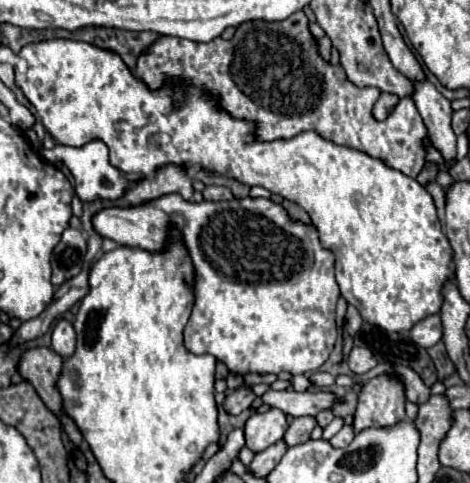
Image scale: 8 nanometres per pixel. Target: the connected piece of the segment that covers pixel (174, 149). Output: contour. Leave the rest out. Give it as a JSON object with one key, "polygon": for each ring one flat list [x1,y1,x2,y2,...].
{"polygon":[[52,39,52,41,40,41,40,43,30,43,30,45,24,45,20,49,20,61,16,65,16,85,24,91,26,99,36,107,36,113,42,121,42,125,46,127,46,131,62,145,72,145,72,147,82,147,84,143,92,141,92,139,102,139,108,149,110,149,110,163,120,169,122,173,142,173,144,177,150,177,154,175,160,167,164,165,200,165,204,171,208,173,214,173,214,175,226,175,230,179,236,179,240,181,242,185,260,185,264,189,268,189,270,193,276,193,276,195,282,195,284,199,288,201,294,201,298,203,312,219,312,225,316,227,318,235,320,235,320,245,328,251,334,253,336,257,336,281,340,285,340,291,344,295,344,299,354,305,358,309,358,313,362,315,362,319,370,325,376,325,384,331,396,331,396,333,404,333,408,331,414,323,422,321,424,317,428,315,434,315,440,311,442,307,442,285,444,281,452,279,454,277,454,269,452,269,452,253,450,253,450,245,448,245,448,239,446,235,442,233,442,225,440,225,440,219,436,215,436,209,434,209,434,201,430,197,430,193,426,191,424,185,420,185,416,179,412,177,406,177,404,173,396,171,396,169,390,169,382,159,374,159,358,149,350,149,350,147,342,147,342,145,336,145,332,141,326,141,324,137,320,137,318,133,314,131,304,131,304,133,298,133,294,135,292,139,276,139,276,141,258,141,256,137,256,125,252,121,246,121,246,119,234,119,230,117,230,113,226,113,220,103,218,103,218,97,216,95,210,95,206,93,204,89,200,87,176,87,172,83,176,81,166,81,160,89,150,89,148,85,142,85,142,81,138,81,138,77,134,77,130,73,130,69,126,67,126,63,122,61,122,57,114,51,108,51,108,49,100,49,96,45,90,45,90,43,84,43,84,41,72,41,72,39]]}

